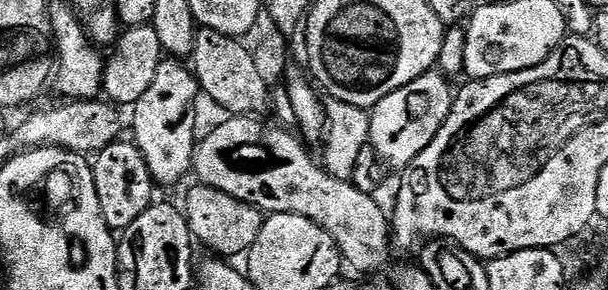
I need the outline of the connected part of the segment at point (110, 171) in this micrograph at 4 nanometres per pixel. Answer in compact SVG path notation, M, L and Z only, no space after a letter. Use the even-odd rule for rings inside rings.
M119 140L93 155L96 196L100 196L100 212L111 232L121 232L133 224L155 201L156 183L140 148L133 141Z

